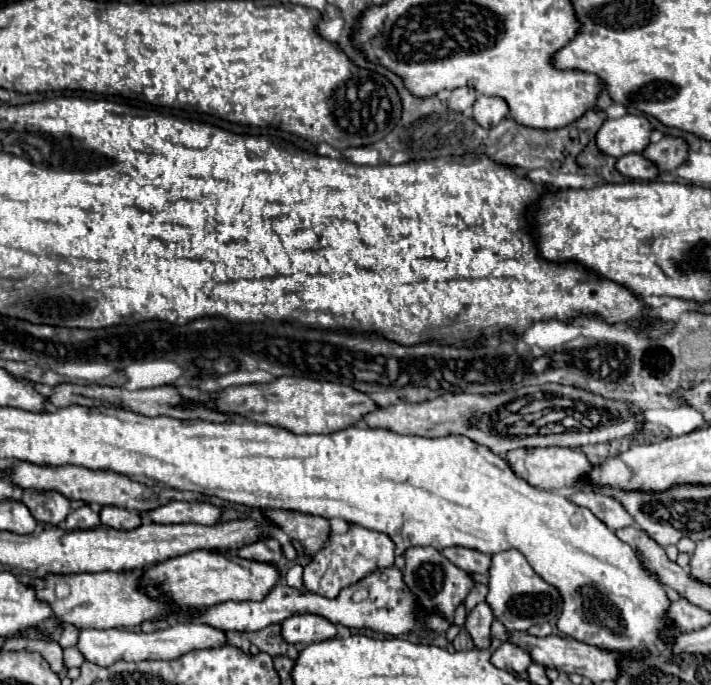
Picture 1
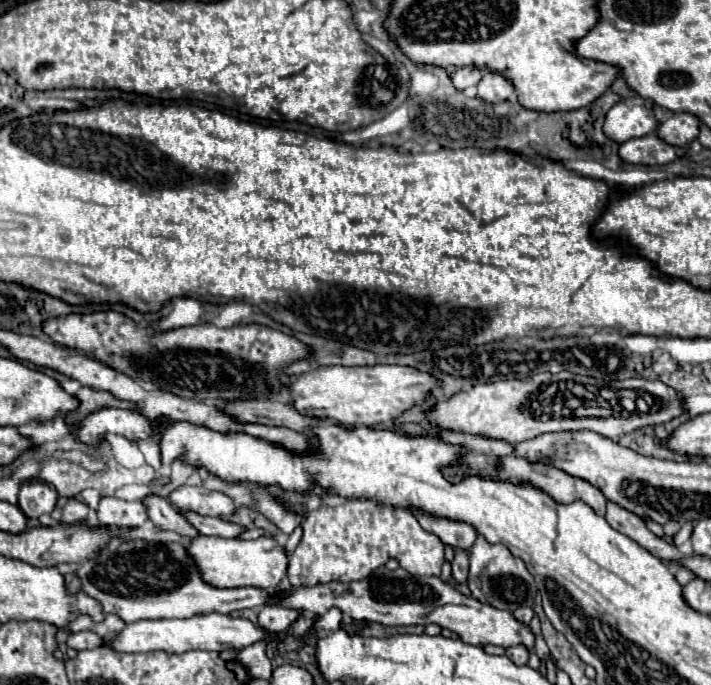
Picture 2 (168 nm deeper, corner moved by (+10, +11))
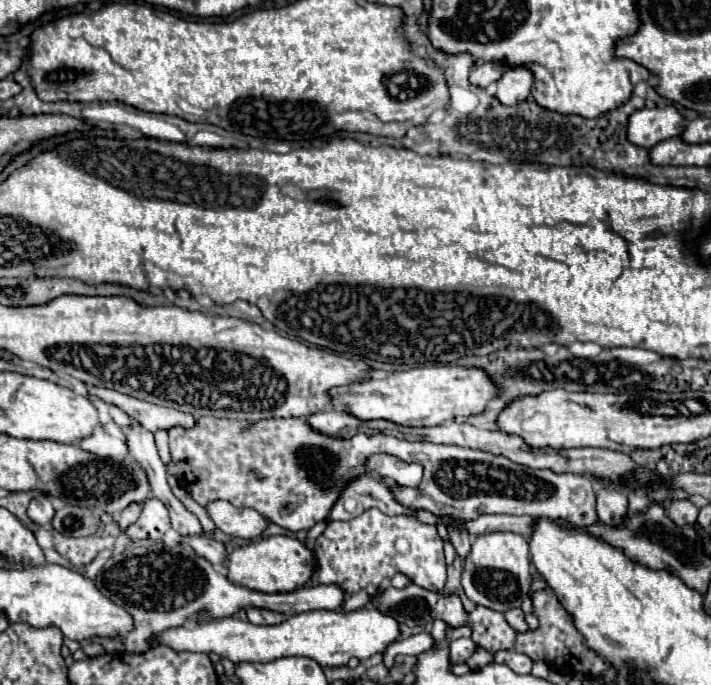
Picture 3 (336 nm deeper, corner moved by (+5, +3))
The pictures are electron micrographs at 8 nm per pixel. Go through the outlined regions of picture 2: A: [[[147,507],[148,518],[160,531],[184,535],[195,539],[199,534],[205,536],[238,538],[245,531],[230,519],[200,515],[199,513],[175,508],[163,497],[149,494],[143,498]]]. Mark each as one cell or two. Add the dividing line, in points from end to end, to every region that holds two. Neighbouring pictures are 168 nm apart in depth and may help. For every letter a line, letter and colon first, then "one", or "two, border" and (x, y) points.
A: two, border (177, 509), (188, 521), (199, 533)

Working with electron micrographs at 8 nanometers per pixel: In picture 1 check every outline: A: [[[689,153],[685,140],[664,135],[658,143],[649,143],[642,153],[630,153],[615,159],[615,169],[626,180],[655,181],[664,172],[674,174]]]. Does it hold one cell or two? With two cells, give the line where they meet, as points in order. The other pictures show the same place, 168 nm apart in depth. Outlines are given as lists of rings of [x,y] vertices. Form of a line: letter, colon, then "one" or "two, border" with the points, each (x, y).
A: two, border (642, 153), (644, 157), (656, 166), (660, 175)

